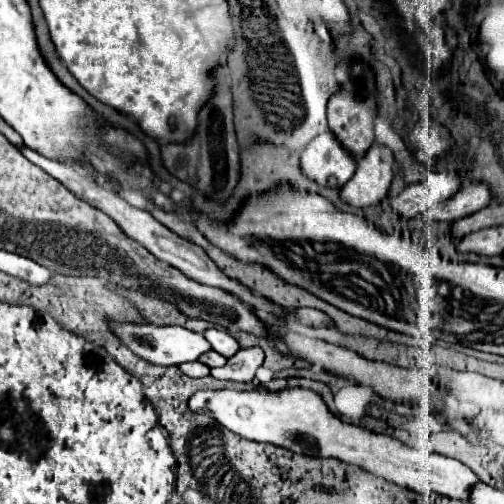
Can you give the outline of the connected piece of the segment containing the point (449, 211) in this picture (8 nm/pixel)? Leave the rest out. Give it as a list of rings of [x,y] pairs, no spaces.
[[[474,183],[458,193],[454,193],[448,201],[434,205],[422,221],[458,221],[462,217],[468,217],[480,209],[484,209],[492,201],[492,195],[484,183]]]

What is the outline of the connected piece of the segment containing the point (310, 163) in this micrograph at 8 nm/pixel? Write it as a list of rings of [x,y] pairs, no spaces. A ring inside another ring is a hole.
[[[328,131],[306,145],[300,155],[300,169],[322,187],[334,187],[336,179],[336,187],[340,189],[354,175],[356,159]]]

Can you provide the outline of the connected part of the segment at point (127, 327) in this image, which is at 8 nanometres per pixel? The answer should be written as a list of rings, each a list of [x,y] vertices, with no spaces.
[[[114,323],[112,327],[116,335],[128,345],[138,357],[156,363],[156,365],[180,365],[186,361],[196,361],[202,353],[210,351],[212,345],[206,341],[204,335],[188,331],[184,327],[158,327],[158,325],[132,325],[132,323]]]

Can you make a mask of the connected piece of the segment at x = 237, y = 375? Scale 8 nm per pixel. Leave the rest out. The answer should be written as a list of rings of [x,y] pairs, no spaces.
[[[260,347],[240,349],[234,357],[228,359],[224,367],[212,369],[210,375],[216,379],[228,379],[228,381],[252,381],[262,361],[264,361],[264,353]]]

